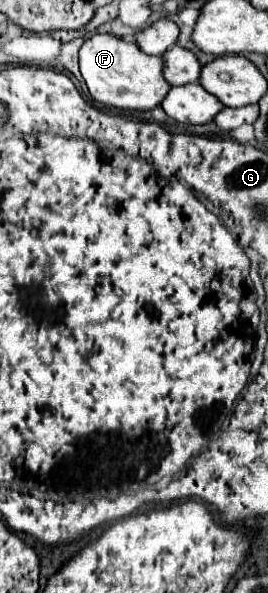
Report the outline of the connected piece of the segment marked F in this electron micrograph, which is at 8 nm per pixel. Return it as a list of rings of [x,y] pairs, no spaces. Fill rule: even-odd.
[[[96,33],[90,39],[84,41],[80,47],[80,73],[88,85],[90,95],[104,105],[112,105],[118,109],[130,109],[130,111],[150,111],[162,103],[166,93],[170,91],[170,83],[164,79],[162,71],[162,57],[160,55],[148,55],[142,53],[136,43],[126,43],[124,39],[110,35],[110,33]]]

